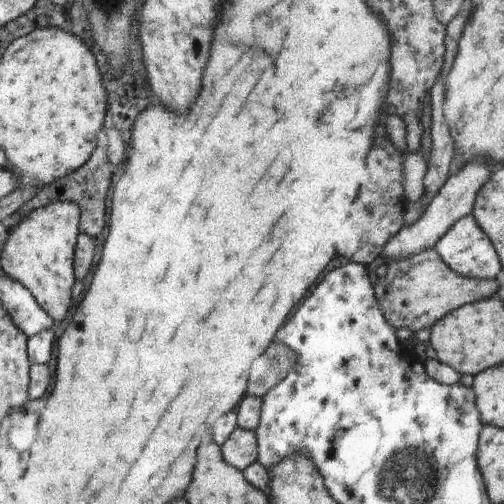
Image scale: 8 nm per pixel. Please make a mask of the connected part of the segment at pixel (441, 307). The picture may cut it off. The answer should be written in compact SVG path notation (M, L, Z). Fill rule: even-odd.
M435 248L422 251L410 259L388 263L387 274L374 287L376 300L381 306L384 318L398 329L409 328L413 334L430 330L443 316L457 308L491 298L500 291L498 279L477 279L463 277L453 270Z

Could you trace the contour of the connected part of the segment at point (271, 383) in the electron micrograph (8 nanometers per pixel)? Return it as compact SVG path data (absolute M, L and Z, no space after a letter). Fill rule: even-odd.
M272 343L256 360L248 371L248 396L264 396L273 389L288 372L295 367L297 355L282 343Z

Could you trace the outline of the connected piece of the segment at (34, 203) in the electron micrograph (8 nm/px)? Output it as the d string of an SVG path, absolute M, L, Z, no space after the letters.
M104 139L99 143L99 147L95 150L95 154L89 160L88 164L79 168L74 174L65 176L63 179L46 185L26 206L22 206L14 216L11 216L3 223L10 229L18 226L29 214L36 209L48 206L56 201L72 201L81 204L83 208L83 224L82 230L90 236L97 237L104 232L106 222L108 221L108 210L106 210L106 200L110 196L110 188L112 188L112 176L114 176L115 167L109 157L109 141Z

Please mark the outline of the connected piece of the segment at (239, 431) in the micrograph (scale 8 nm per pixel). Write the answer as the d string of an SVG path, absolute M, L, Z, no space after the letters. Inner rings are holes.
M239 426L223 446L223 451L231 465L246 472L258 460L258 437L255 431Z

